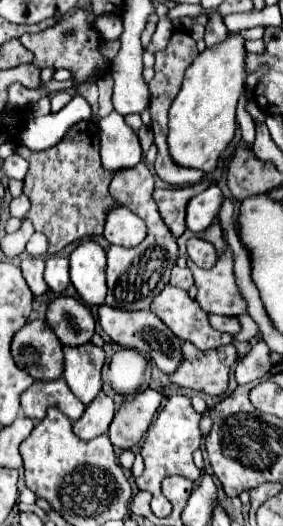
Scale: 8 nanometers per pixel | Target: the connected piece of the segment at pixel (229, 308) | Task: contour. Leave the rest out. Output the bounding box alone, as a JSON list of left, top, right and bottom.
[188,220,246,316]

